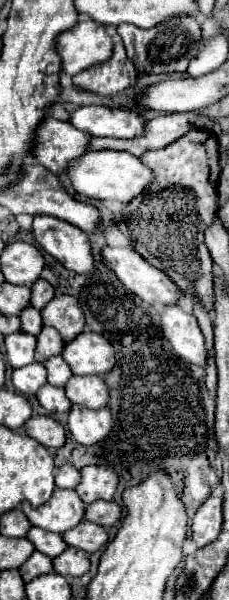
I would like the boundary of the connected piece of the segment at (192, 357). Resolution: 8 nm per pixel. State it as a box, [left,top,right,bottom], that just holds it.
[161,306,209,366]

